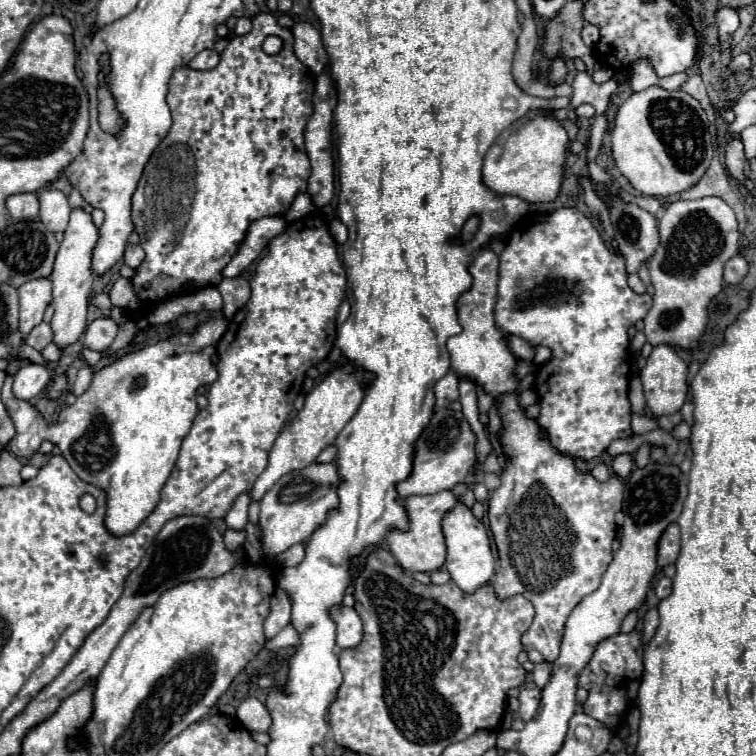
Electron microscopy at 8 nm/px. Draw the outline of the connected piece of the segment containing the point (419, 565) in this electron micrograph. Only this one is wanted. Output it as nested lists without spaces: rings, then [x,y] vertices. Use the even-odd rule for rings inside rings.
[[[441,491],[435,495],[425,495],[425,497],[409,497],[403,501],[403,507],[409,515],[409,529],[401,531],[401,529],[389,529],[385,543],[389,547],[389,551],[393,553],[393,557],[397,559],[397,563],[411,573],[417,571],[437,571],[443,567],[445,563],[445,539],[443,539],[443,531],[441,531],[441,517],[455,505],[455,495],[451,491]]]

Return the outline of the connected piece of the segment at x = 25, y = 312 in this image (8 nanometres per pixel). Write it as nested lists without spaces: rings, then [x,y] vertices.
[[[31,279],[19,287],[19,305],[21,333],[27,335],[35,325],[43,321],[43,313],[51,303],[51,281],[49,279]]]

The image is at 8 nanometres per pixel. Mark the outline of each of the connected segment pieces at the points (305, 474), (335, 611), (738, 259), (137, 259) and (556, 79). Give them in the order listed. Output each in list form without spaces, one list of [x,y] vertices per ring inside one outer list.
[[[311,463],[299,471],[291,471],[283,475],[273,489],[269,489],[261,499],[261,515],[259,525],[263,529],[263,551],[267,555],[281,555],[295,543],[303,543],[313,535],[317,527],[321,527],[327,515],[339,509],[337,489],[341,485],[341,477],[337,471],[337,463]]]
[[[335,605],[329,609],[329,617],[337,625],[337,645],[339,647],[343,647],[343,649],[355,647],[361,641],[363,625],[353,607]]]
[[[735,255],[731,257],[727,263],[725,263],[725,283],[729,285],[737,285],[749,271],[749,265],[747,261],[741,257],[741,255]]]
[[[127,245],[125,255],[123,255],[123,261],[125,261],[125,265],[137,269],[141,265],[143,257],[145,257],[145,253],[143,253],[143,247],[141,245]]]
[[[555,59],[553,61],[549,77],[551,77],[551,83],[563,83],[563,79],[567,77],[567,67],[565,67],[563,59]]]

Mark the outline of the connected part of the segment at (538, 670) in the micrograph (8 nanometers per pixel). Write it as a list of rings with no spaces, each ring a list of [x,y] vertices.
[[[537,663],[533,669],[533,681],[539,689],[543,689],[551,679],[551,665],[549,663]]]

